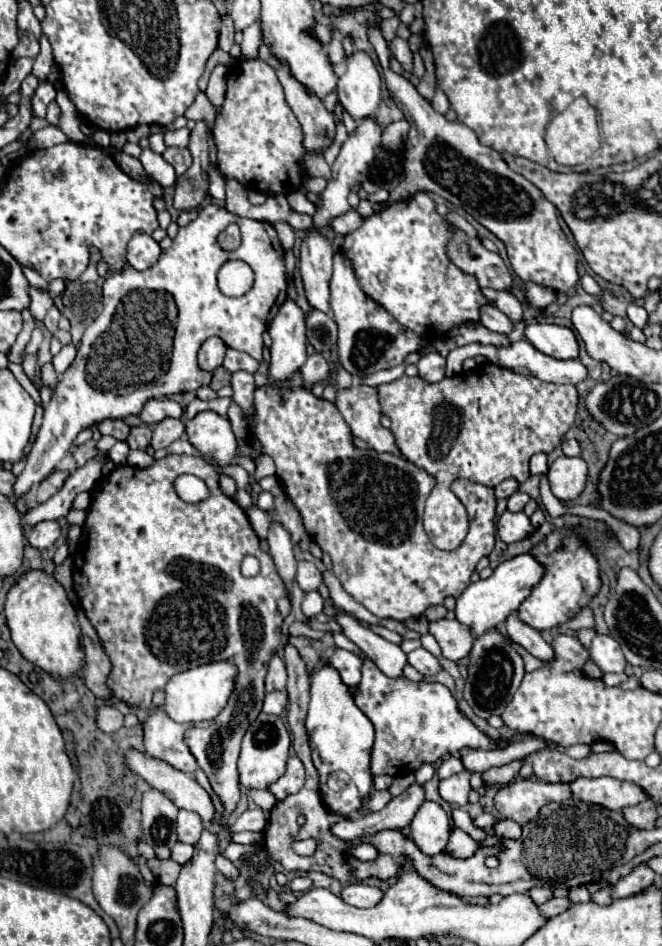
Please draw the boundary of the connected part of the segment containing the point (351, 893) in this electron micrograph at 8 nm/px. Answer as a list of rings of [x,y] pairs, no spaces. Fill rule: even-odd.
[[[355,882],[343,888],[341,898],[357,908],[371,908],[375,904],[379,904],[379,900],[383,898],[383,892],[377,886],[371,884],[363,884],[363,882]]]

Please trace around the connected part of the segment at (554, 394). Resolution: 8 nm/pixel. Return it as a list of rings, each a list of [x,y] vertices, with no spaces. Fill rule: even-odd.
[[[489,362],[479,364],[477,368],[479,370],[471,374],[443,378],[437,384],[429,384],[419,376],[401,376],[399,380],[377,386],[381,414],[391,420],[391,432],[401,456],[435,478],[435,488],[427,498],[423,524],[431,542],[441,550],[459,548],[467,536],[467,530],[457,530],[457,524],[453,524],[451,482],[457,478],[469,478],[471,482],[479,482],[489,488],[495,488],[507,478],[525,482],[529,478],[529,458],[537,452],[553,452],[553,448],[563,440],[563,434],[573,426],[577,412],[577,390],[571,384],[541,382],[535,376],[523,376]]]

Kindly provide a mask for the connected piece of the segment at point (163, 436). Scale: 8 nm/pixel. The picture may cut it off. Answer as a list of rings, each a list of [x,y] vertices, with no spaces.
[[[167,418],[167,420],[161,420],[159,424],[155,424],[155,430],[153,430],[153,440],[151,440],[151,446],[155,450],[159,448],[167,448],[169,444],[173,444],[175,440],[179,440],[185,432],[185,424],[181,420],[175,420],[175,418]]]

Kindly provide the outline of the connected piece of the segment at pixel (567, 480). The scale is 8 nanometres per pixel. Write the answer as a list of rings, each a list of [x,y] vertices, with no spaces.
[[[559,456],[547,470],[547,480],[551,484],[551,492],[561,502],[575,500],[587,482],[587,464],[583,458],[567,458]]]

